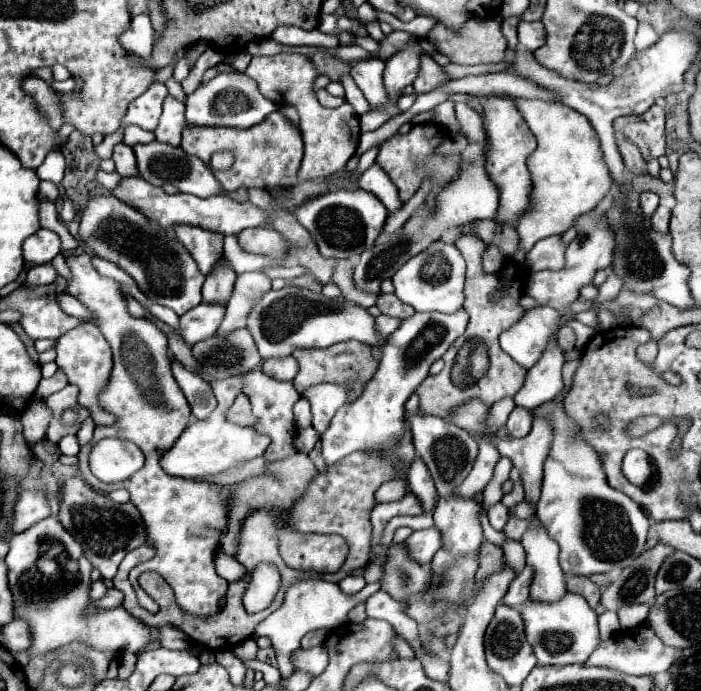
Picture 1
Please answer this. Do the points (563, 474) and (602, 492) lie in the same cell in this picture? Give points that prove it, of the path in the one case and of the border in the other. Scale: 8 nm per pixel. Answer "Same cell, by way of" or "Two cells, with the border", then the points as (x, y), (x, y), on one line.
Same cell, by way of (586, 486)

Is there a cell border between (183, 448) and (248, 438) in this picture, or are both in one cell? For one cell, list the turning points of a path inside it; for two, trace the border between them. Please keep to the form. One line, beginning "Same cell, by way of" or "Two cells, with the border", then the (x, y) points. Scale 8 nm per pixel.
Same cell, by way of (191, 441)

